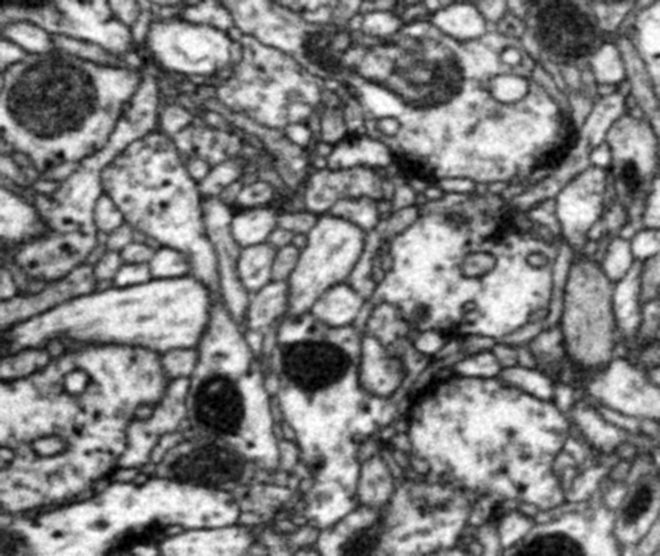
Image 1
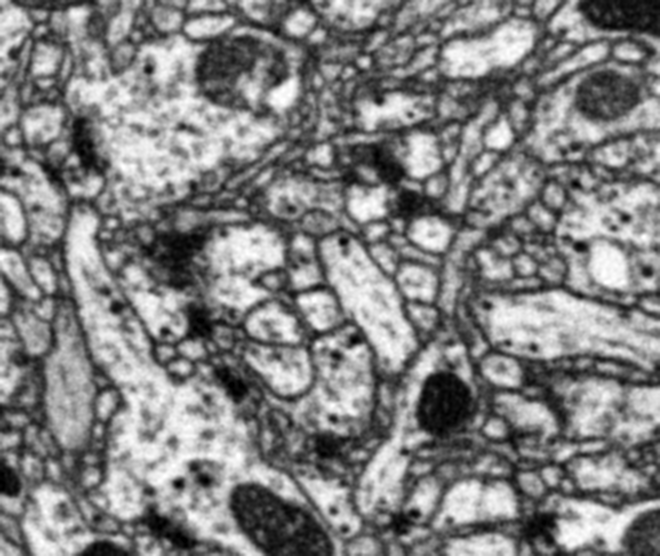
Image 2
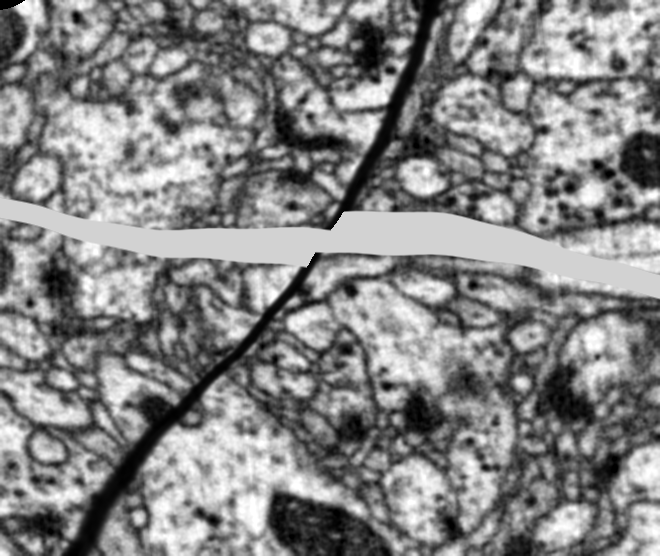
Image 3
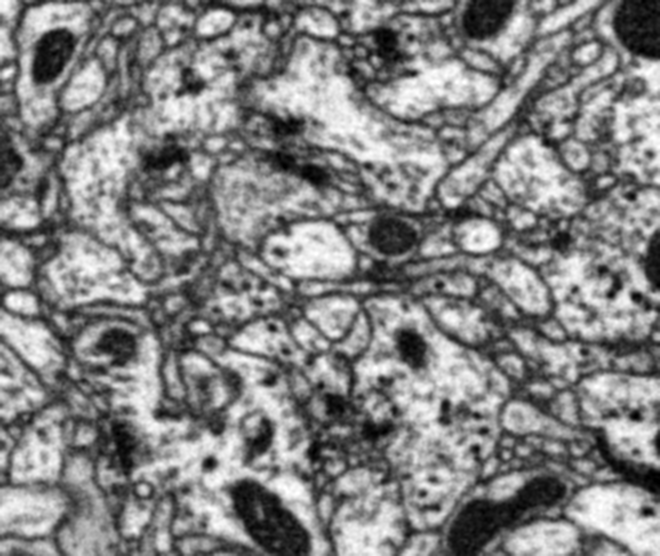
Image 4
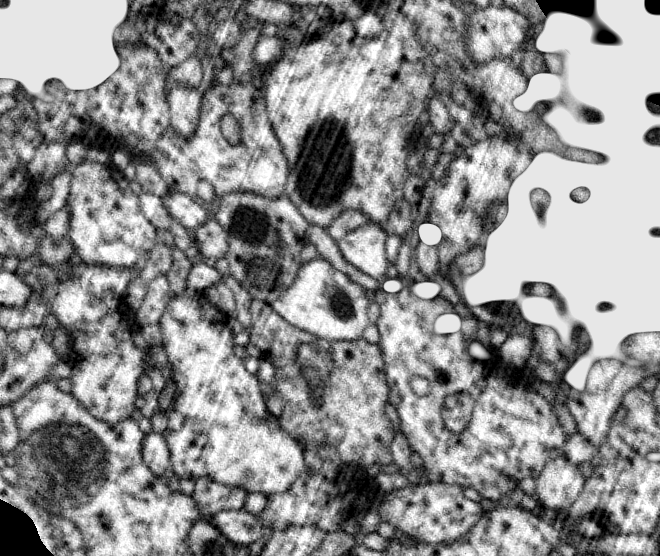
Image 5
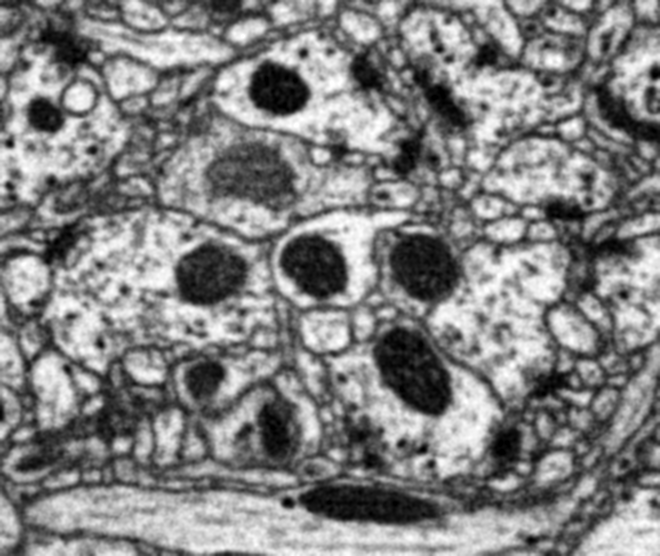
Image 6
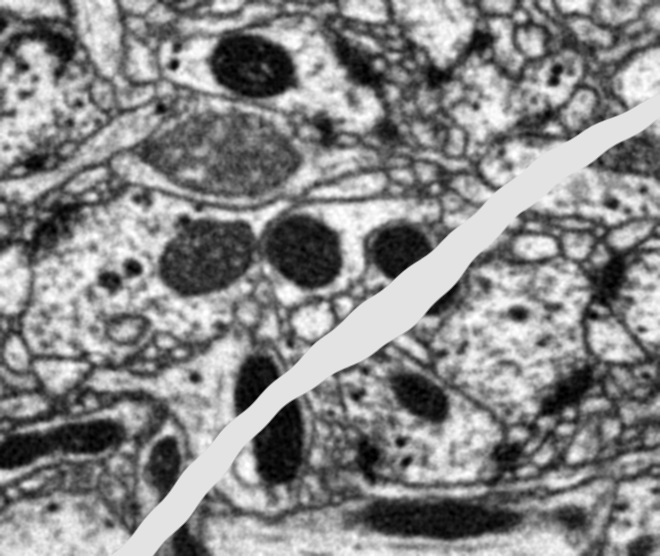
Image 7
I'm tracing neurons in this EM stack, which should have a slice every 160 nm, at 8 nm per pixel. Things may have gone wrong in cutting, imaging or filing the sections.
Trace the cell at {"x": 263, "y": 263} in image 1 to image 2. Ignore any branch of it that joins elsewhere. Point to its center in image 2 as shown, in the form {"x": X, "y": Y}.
{"x": 418, "y": 282}

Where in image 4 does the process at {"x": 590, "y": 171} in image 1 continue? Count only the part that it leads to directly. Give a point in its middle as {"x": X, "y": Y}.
{"x": 242, "y": 475}

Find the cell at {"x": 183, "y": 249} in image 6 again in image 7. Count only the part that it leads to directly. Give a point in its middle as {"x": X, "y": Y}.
{"x": 182, "y": 268}

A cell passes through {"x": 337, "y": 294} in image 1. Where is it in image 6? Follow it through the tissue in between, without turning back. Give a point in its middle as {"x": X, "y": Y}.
{"x": 325, "y": 332}

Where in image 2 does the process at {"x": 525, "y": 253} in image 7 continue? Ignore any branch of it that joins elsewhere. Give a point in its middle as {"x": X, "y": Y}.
{"x": 433, "y": 233}

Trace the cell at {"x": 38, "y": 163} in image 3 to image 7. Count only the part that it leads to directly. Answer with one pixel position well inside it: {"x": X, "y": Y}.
{"x": 142, "y": 66}

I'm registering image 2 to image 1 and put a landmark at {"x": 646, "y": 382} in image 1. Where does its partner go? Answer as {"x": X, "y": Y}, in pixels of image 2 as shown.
{"x": 13, "y": 382}

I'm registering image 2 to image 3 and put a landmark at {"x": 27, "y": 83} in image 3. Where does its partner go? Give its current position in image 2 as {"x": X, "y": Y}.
{"x": 74, "y": 23}

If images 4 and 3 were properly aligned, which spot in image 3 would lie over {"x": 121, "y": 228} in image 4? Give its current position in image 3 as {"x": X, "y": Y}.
{"x": 128, "y": 299}

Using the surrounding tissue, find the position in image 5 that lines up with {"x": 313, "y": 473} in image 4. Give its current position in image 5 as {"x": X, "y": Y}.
{"x": 475, "y": 137}

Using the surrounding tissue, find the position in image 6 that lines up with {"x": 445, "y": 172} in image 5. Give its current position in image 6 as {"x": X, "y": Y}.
{"x": 316, "y": 431}

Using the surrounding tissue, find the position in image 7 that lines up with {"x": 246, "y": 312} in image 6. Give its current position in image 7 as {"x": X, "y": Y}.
{"x": 232, "y": 298}

